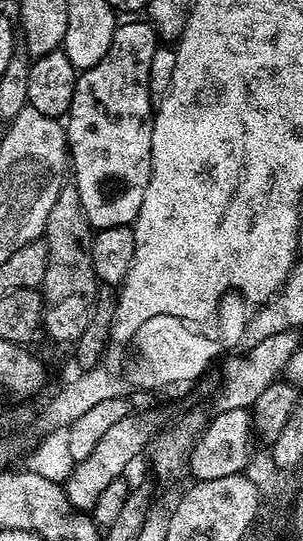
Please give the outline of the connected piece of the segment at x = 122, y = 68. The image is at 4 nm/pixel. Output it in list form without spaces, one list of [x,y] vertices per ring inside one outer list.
[[[127,19],[124,23],[116,24],[113,31],[113,39],[109,43],[109,51],[105,51],[105,59],[93,67],[82,70],[76,76],[75,90],[71,100],[71,110],[65,118],[65,128],[67,131],[67,148],[69,150],[69,165],[73,170],[73,182],[77,187],[77,193],[80,196],[80,207],[84,209],[84,215],[88,223],[95,231],[108,229],[109,227],[121,227],[122,225],[131,225],[141,211],[141,199],[145,199],[145,187],[149,187],[151,178],[151,148],[153,147],[153,96],[150,93],[150,68],[153,62],[153,55],[157,48],[157,34],[155,26],[146,19]]]

